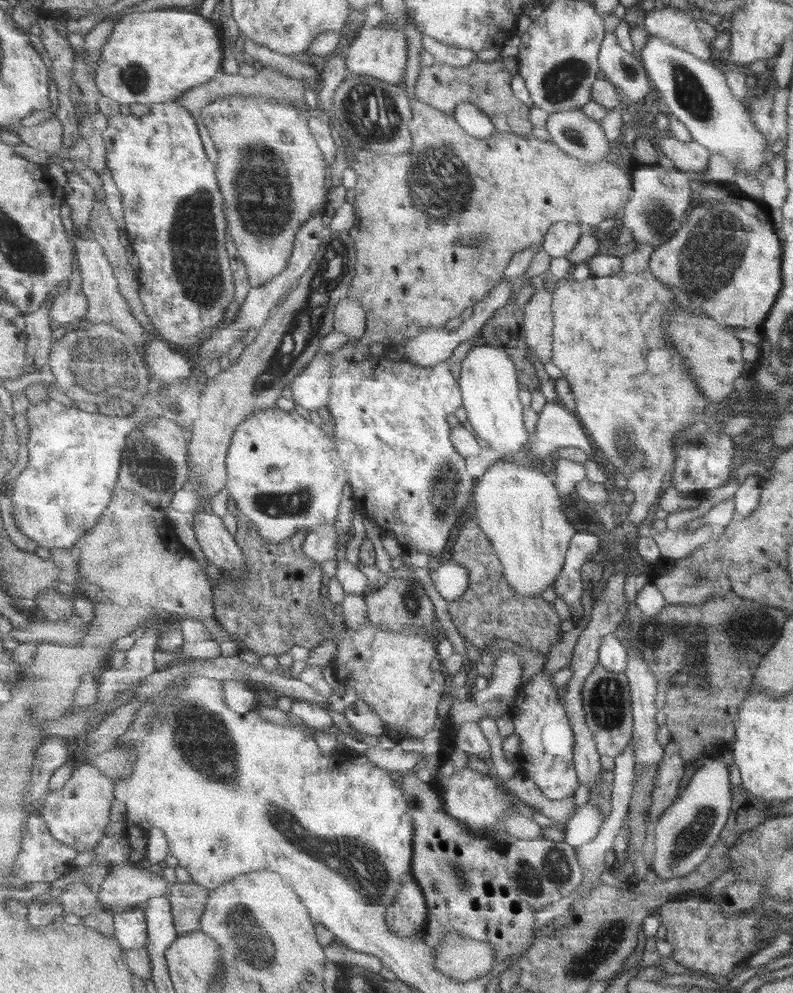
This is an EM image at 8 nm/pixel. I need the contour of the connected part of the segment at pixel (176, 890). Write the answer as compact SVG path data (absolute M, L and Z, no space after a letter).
M171 883L171 903L175 925L180 935L202 929L203 916L211 897L211 890L193 883Z

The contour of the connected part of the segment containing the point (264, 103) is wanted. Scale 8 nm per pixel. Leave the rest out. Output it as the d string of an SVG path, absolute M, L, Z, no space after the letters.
M230 95L204 108L202 119L218 146L220 184L228 198L228 218L232 236L240 248L252 287L267 285L282 274L295 253L300 229L328 204L328 164L308 122L311 115L301 104L291 100L261 96Z

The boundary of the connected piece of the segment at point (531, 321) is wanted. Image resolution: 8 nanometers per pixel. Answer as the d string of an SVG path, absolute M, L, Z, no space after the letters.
M542 289L525 310L527 341L542 364L553 361L555 351L554 291Z

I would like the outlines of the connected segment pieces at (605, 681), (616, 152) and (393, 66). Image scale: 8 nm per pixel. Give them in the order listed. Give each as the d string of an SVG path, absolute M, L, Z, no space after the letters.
M600 663L587 678L584 693L585 707L590 728L595 732L599 751L610 763L628 748L635 734L635 706L631 679L626 672L608 670Z
M583 109L551 113L547 128L552 142L580 161L596 164L623 154L617 142L608 142L602 124Z
M379 23L362 28L348 45L348 67L354 75L370 76L392 85L404 83L409 68L408 36L404 32L388 30Z

